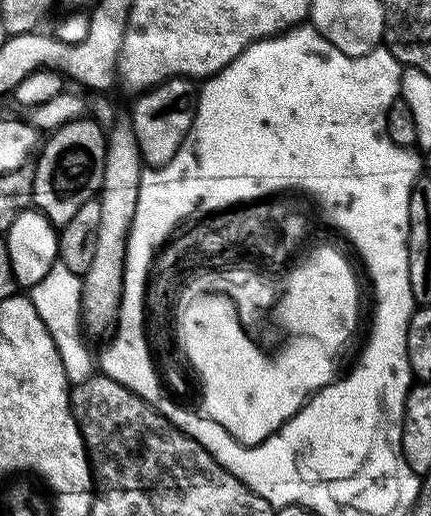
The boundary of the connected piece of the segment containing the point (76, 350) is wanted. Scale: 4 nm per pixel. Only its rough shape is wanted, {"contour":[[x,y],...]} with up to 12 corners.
{"contour":[[60,260],[28,291],[70,383],[94,373],[82,333],[82,275]]}

